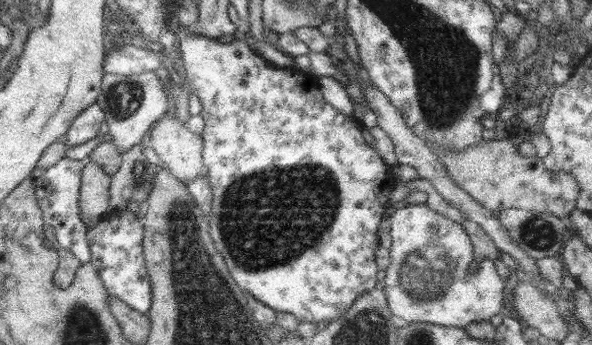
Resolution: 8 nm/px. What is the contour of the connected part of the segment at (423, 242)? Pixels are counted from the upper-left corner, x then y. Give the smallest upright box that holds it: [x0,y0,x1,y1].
[384,204,505,328]

